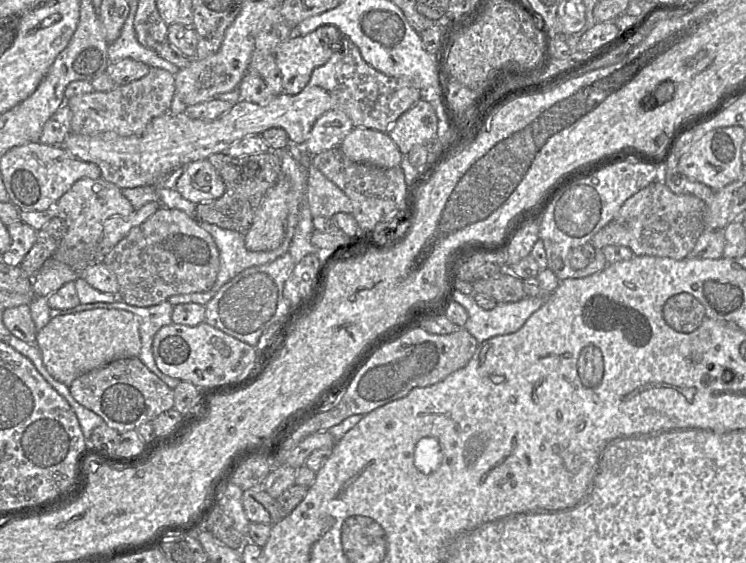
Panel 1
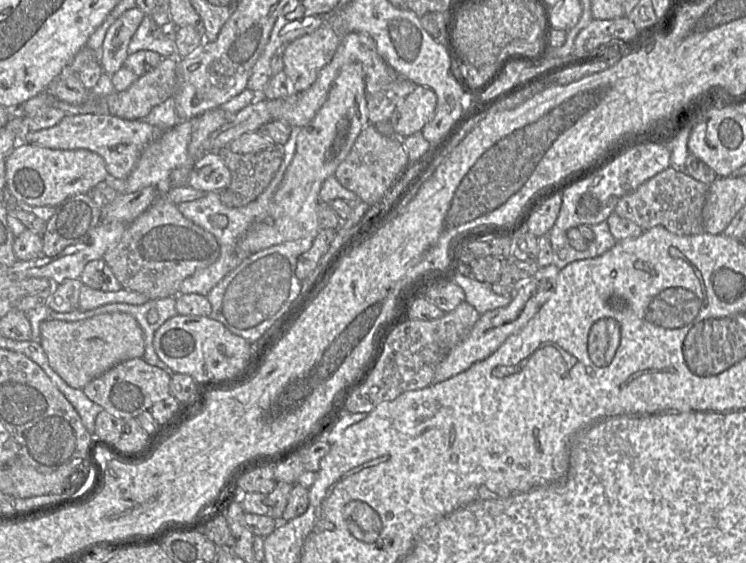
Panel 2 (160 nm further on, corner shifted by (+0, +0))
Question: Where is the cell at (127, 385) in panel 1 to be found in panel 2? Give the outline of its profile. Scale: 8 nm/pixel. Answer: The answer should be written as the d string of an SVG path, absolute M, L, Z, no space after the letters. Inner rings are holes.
M133 358L93 379L82 390L91 401L109 414L129 420L137 418L144 411L150 411L154 404L168 397L170 381L171 376L164 370L147 364L143 358Z

